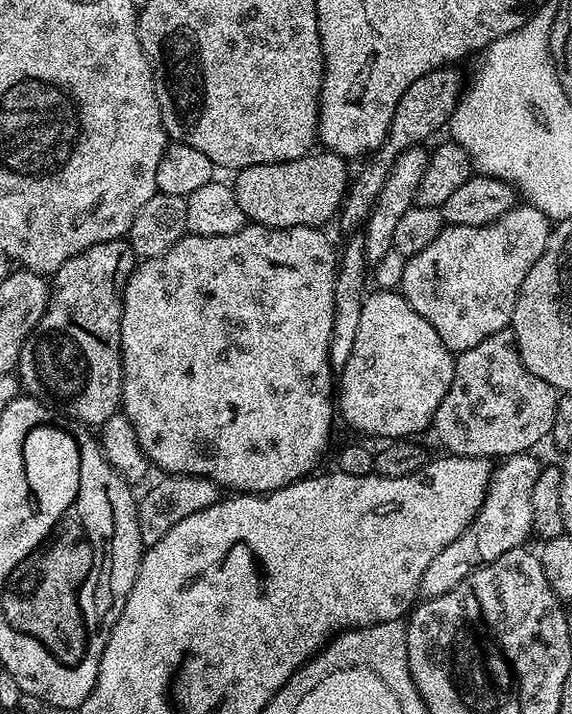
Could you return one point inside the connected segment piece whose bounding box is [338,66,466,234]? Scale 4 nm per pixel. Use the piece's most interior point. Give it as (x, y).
(428, 104)

